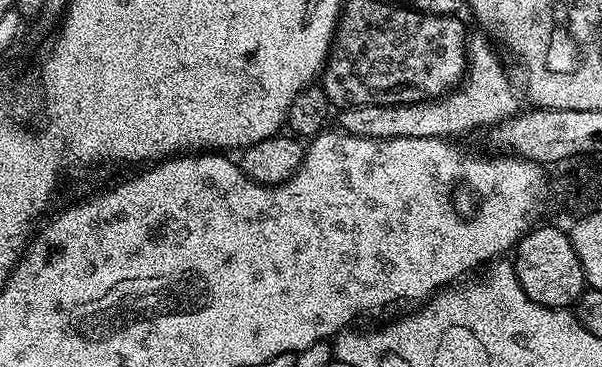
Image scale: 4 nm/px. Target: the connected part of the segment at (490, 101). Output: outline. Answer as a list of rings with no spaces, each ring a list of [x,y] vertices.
[[[484,33],[470,37],[467,42],[467,81],[460,88],[454,88],[432,102],[416,102],[410,106],[351,106],[340,111],[340,129],[346,134],[354,134],[360,138],[378,138],[387,140],[391,138],[444,138],[452,139],[452,134],[465,134],[468,130],[477,130],[480,126],[492,128],[505,118],[512,118],[522,109],[521,102],[517,99],[517,90],[497,55],[498,47]]]

